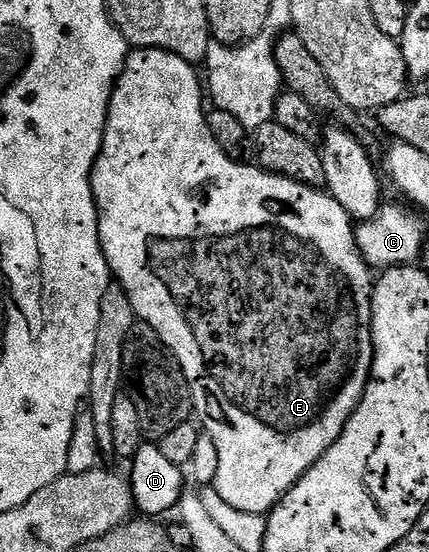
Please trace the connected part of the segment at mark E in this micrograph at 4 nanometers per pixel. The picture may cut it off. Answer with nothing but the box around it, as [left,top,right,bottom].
[91,47,375,516]

